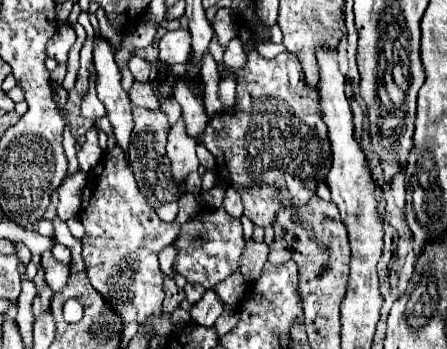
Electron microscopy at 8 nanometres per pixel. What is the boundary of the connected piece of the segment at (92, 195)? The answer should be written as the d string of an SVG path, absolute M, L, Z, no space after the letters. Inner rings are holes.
M115 146L111 152L105 152L101 162L89 172L83 190L83 210L79 214L79 220L85 226L83 260L93 288L97 288L97 292L101 292L105 300L121 312L125 324L133 320L141 324L147 316L157 316L161 310L163 272L157 256L165 246L177 240L181 224L201 212L201 200L197 200L195 194L185 192L181 196L177 220L167 224L159 220L157 212L153 212L149 204L145 204L145 196L137 192L137 182L125 166L129 166L125 164L125 154ZM137 218L139 232L135 232Z

